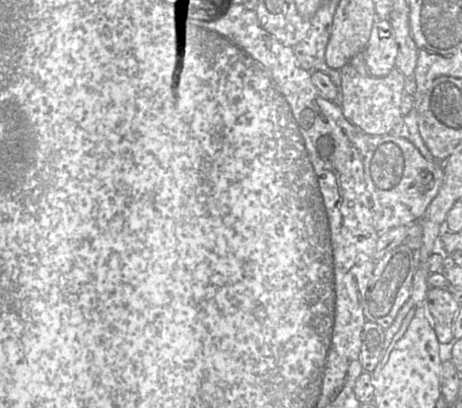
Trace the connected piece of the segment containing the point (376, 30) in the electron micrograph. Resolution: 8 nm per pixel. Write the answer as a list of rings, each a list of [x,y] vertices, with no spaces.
[[[376,19],[362,52],[368,71],[373,76],[386,76],[395,68],[398,45],[388,19]]]

